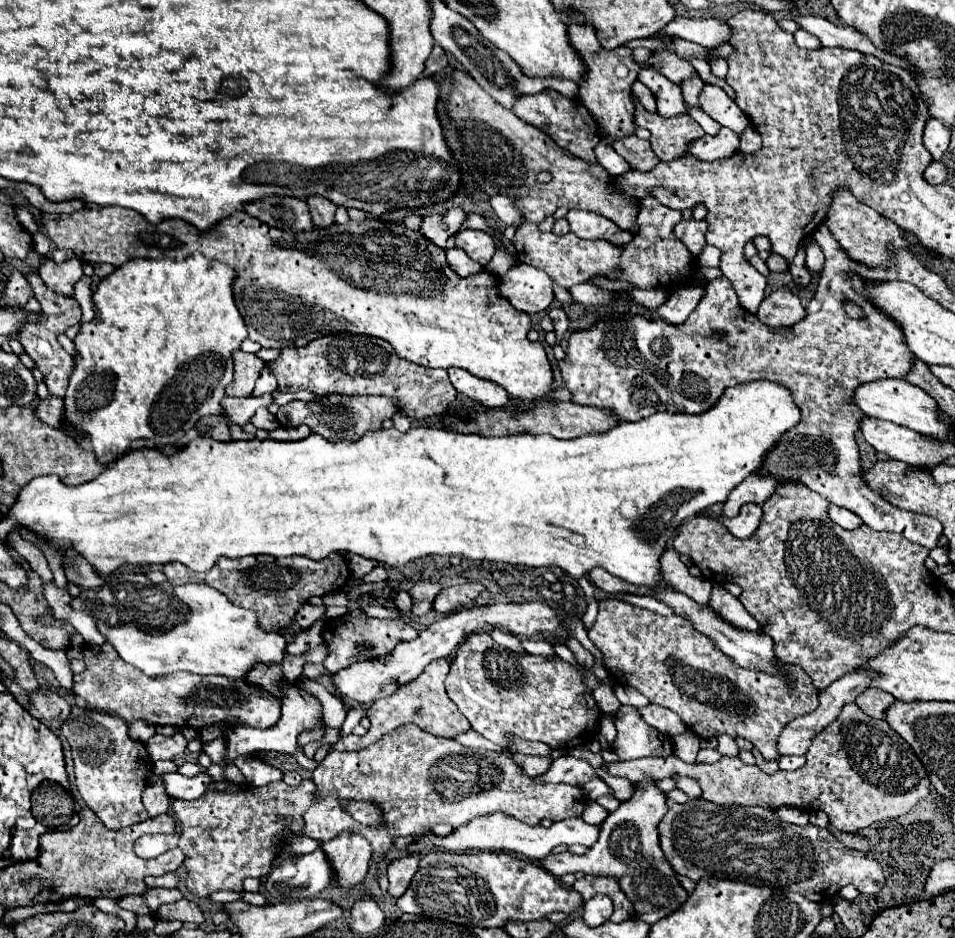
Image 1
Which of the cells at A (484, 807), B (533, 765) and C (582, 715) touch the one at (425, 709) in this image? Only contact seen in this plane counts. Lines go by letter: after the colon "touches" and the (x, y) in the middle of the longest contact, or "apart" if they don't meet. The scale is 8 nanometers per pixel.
A: touches (391, 731)
B: apart
C: touches (452, 700)

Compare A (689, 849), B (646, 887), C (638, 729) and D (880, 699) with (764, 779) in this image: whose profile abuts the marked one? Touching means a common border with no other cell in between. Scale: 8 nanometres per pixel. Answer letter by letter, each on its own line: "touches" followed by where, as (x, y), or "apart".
A: touches (760, 806)
B: touches (647, 775)
C: touches (647, 756)
D: touches (866, 713)

